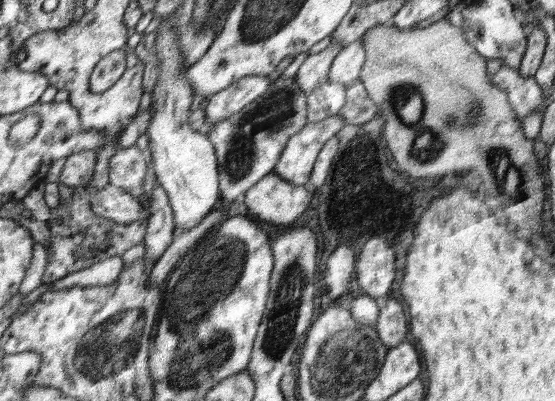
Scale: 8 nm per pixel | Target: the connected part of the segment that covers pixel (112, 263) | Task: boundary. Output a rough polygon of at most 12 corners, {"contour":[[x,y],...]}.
{"contour":[[123,256],[104,259],[69,274],[52,289],[115,283],[125,267]]}

